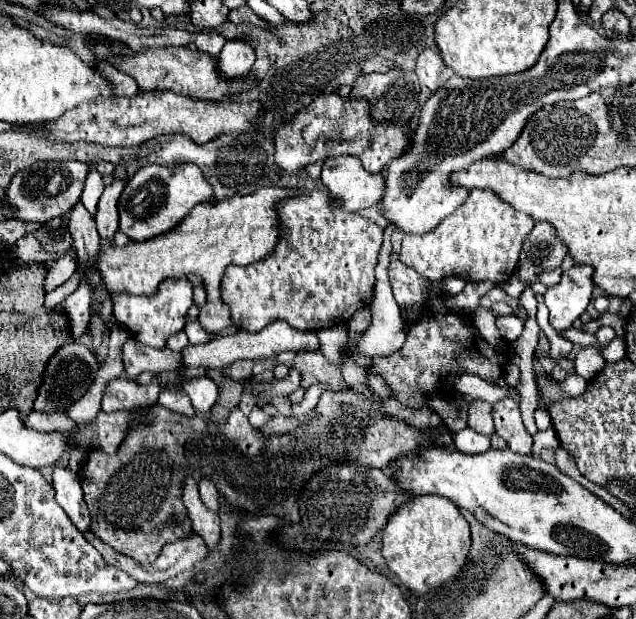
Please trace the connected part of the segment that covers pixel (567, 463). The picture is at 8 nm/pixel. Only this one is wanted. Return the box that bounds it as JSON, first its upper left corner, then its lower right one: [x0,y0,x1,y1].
[556,448,584,482]

